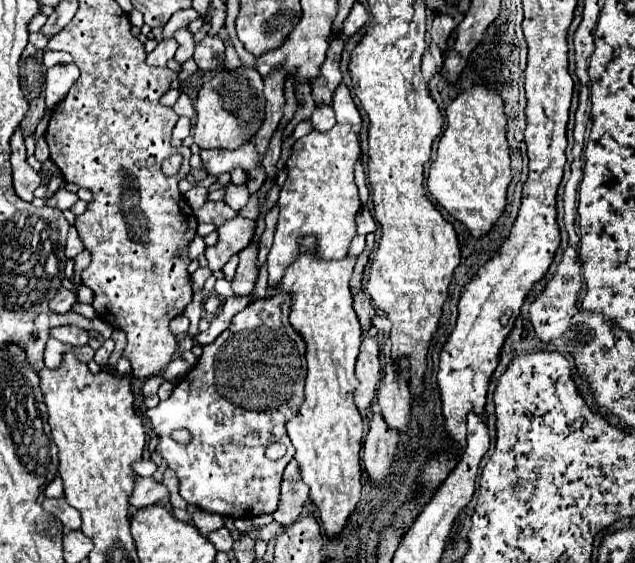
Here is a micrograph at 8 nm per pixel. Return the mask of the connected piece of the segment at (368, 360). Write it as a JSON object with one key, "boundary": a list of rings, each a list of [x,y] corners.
{"boundary":[[[372,336],[364,338],[364,342],[360,346],[360,354],[356,360],[356,376],[360,380],[360,386],[354,392],[354,400],[362,414],[372,406],[376,390],[380,386],[380,378],[382,378],[380,346],[378,346],[376,338],[372,338]]]}

